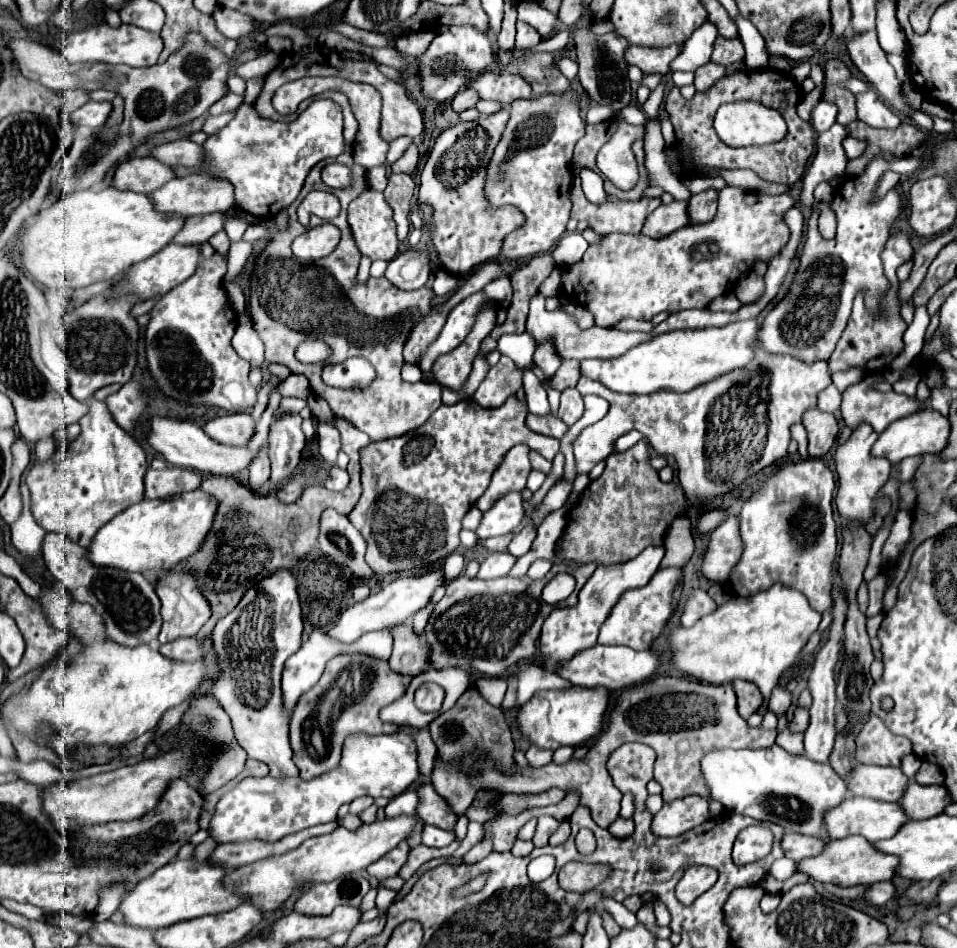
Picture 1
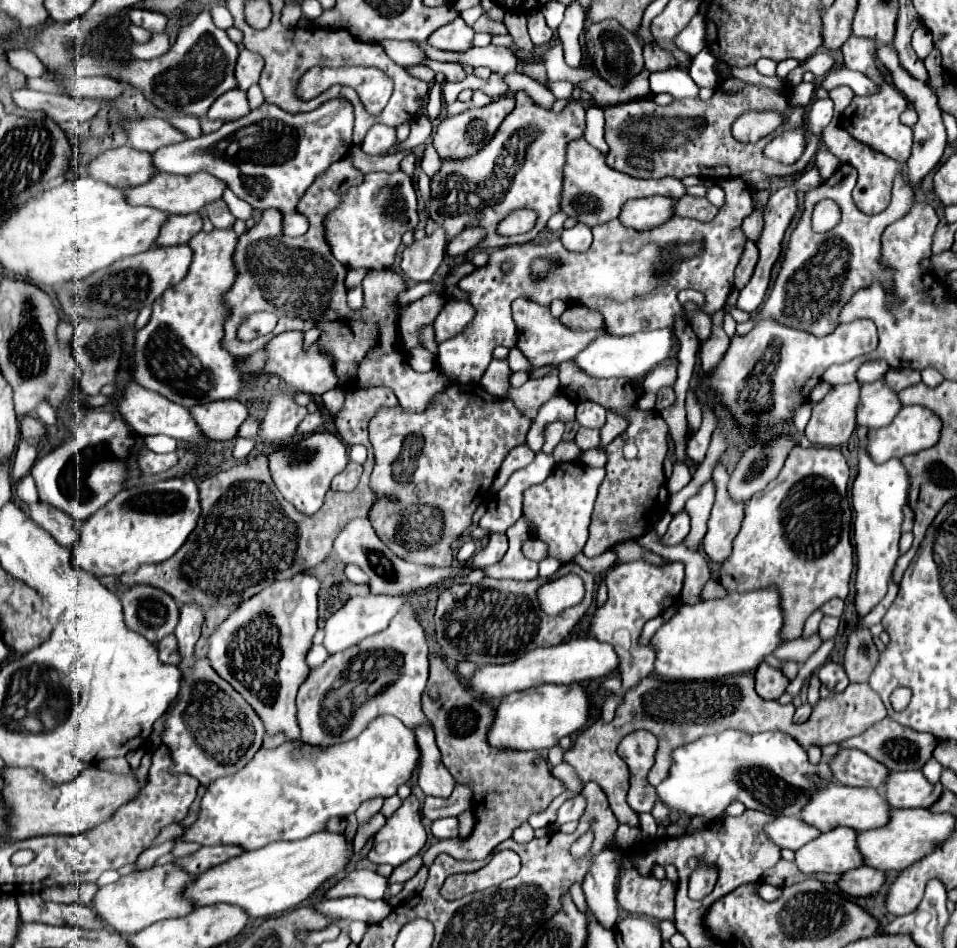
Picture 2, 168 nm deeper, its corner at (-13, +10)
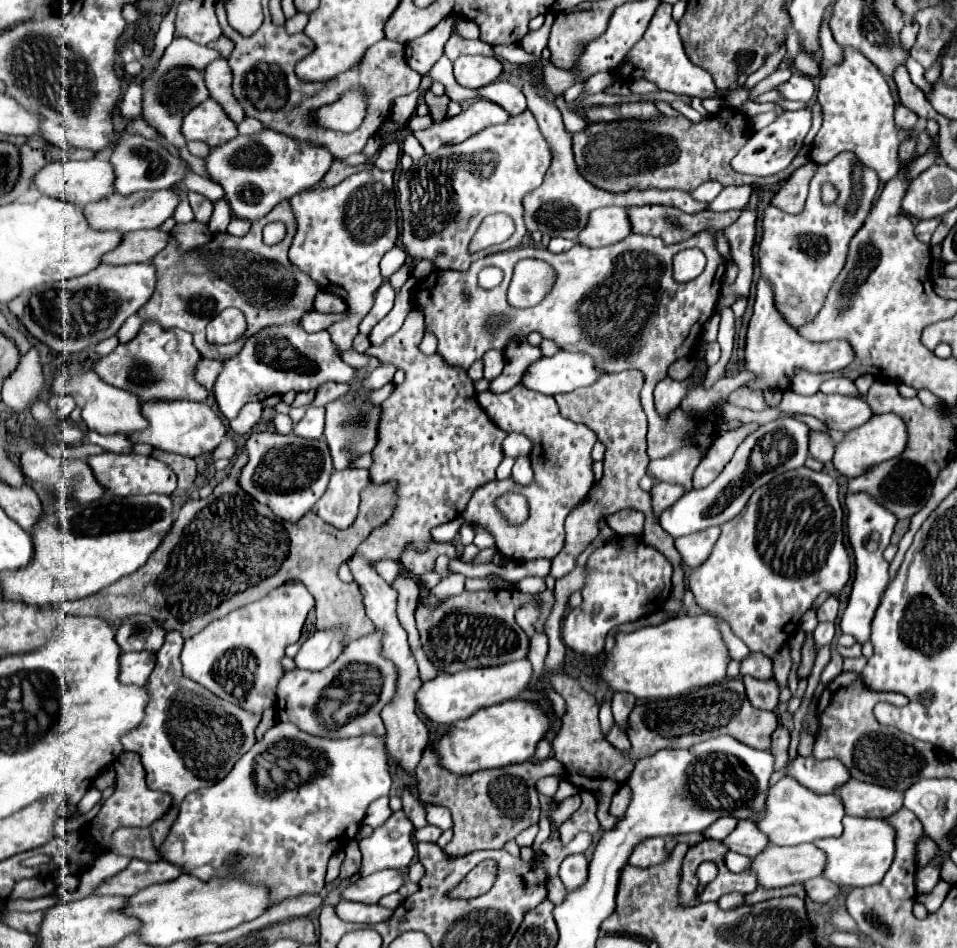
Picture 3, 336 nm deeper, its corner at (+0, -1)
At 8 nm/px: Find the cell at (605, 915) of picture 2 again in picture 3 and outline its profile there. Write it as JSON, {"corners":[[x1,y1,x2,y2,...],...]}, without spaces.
{"corners":[[574,854,564,858,558,876,568,892,574,892,580,886,584,886,588,880,588,860,584,858,584,854]]}

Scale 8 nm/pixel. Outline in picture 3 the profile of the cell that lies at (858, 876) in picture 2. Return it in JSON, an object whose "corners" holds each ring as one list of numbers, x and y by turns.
{"corners":[[818,876,816,880,808,880,808,884,804,884,804,886,806,886,808,898,812,898,814,902,830,902,840,892,840,886,832,884,824,876]]}

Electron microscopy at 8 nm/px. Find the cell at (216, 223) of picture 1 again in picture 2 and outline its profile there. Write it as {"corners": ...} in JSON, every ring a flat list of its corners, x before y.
{"corners":[[189,213,189,215,171,215,169,221,161,227,161,237,157,237,155,247,167,247,167,245,183,245,193,237,193,233,201,231,201,215]]}

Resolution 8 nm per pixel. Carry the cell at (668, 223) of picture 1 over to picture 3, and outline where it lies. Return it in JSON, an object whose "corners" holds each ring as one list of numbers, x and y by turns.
{"corners":[[608,206,592,212,588,228,580,232,578,242,590,248,600,248,616,244,630,234,632,234,632,224,628,218,628,210,620,206]]}

